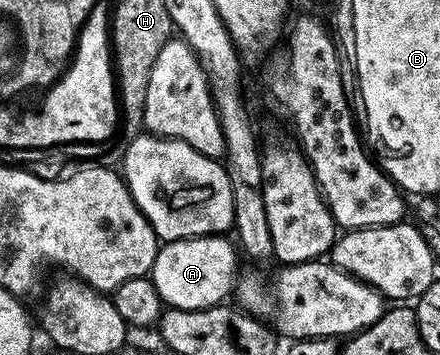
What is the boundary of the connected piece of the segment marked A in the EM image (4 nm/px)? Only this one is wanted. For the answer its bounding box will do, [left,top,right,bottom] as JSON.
[148,234,239,310]

